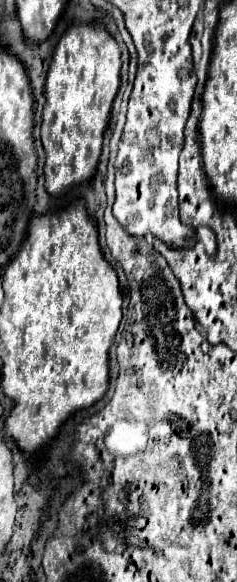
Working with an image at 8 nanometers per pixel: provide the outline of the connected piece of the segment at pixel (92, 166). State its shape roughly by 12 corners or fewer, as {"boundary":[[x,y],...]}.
{"boundary":[[95,24],[59,40],[41,140],[51,196],[97,172],[121,52]]}

